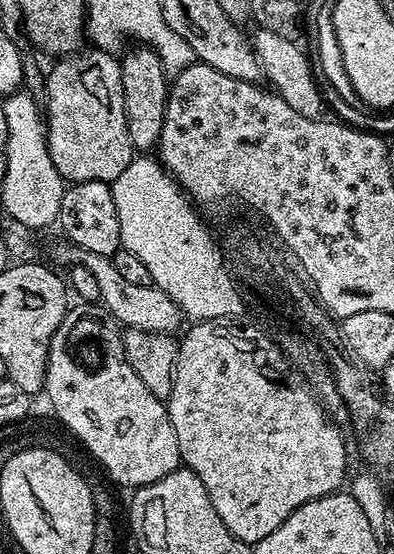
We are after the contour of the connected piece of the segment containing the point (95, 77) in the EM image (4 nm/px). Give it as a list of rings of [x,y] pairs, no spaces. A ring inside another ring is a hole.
[[[79,49],[73,55],[64,55],[51,71],[45,72],[44,126],[46,148],[52,157],[52,165],[71,184],[84,181],[100,181],[113,184],[124,169],[136,157],[132,137],[128,137],[128,121],[124,113],[124,89],[122,88],[122,65],[111,52],[97,49]]]

